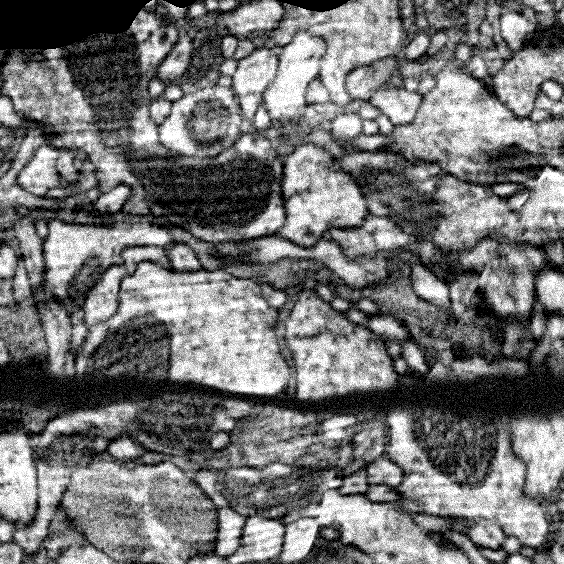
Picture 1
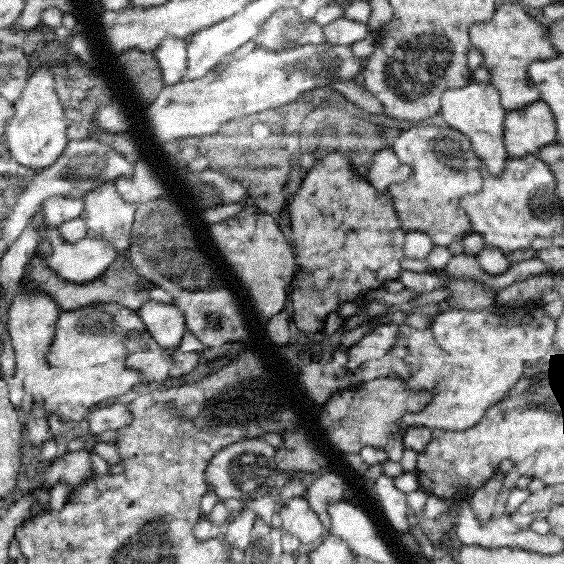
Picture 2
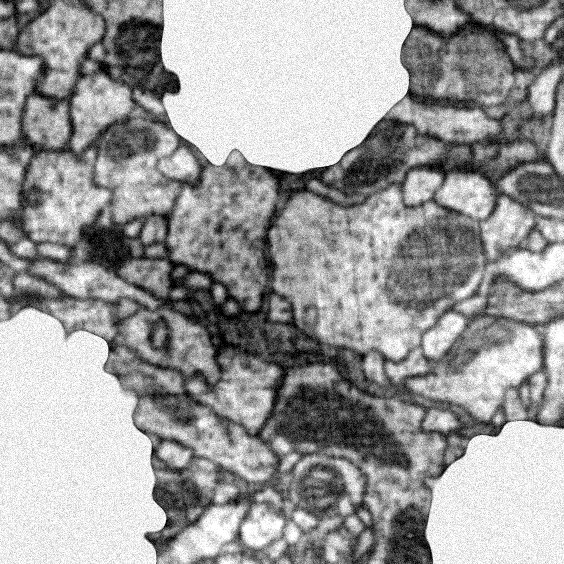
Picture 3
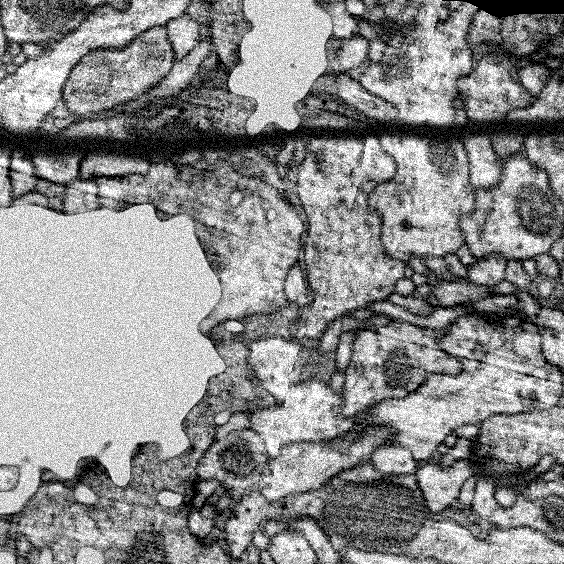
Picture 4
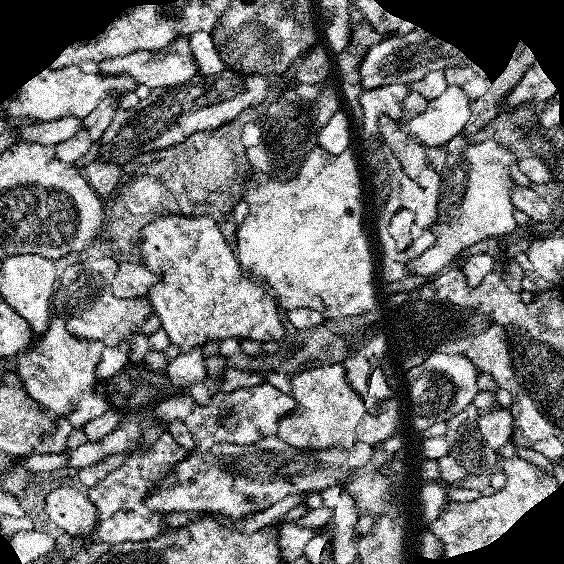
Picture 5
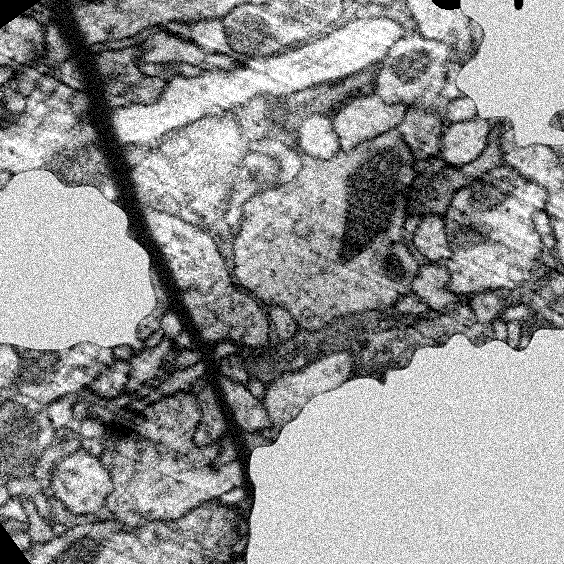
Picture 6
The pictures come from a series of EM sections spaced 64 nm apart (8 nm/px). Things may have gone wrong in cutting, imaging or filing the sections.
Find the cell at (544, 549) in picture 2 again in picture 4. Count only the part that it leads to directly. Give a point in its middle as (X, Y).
(563, 523)

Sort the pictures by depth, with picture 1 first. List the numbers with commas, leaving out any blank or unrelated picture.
1, 5, 3, 2, 6, 4

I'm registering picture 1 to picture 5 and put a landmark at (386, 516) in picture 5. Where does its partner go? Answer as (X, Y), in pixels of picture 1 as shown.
(362, 53)

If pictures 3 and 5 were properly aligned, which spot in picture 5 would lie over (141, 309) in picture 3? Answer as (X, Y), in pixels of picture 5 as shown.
(199, 413)

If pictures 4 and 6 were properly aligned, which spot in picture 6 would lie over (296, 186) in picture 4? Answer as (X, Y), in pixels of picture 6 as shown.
(222, 251)

